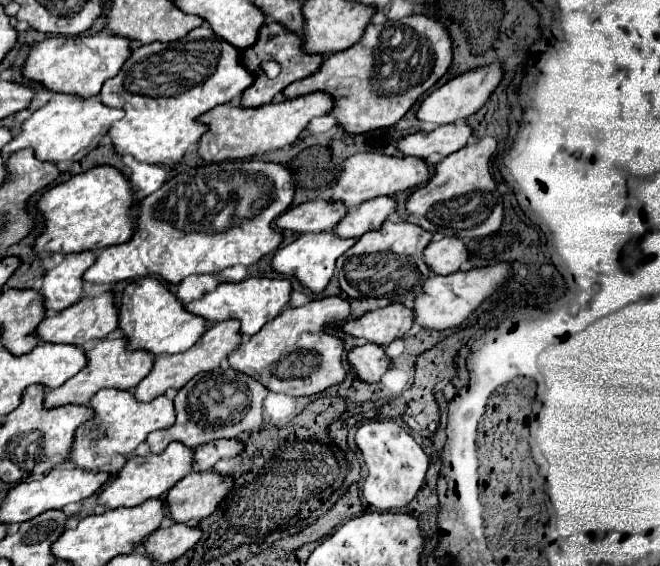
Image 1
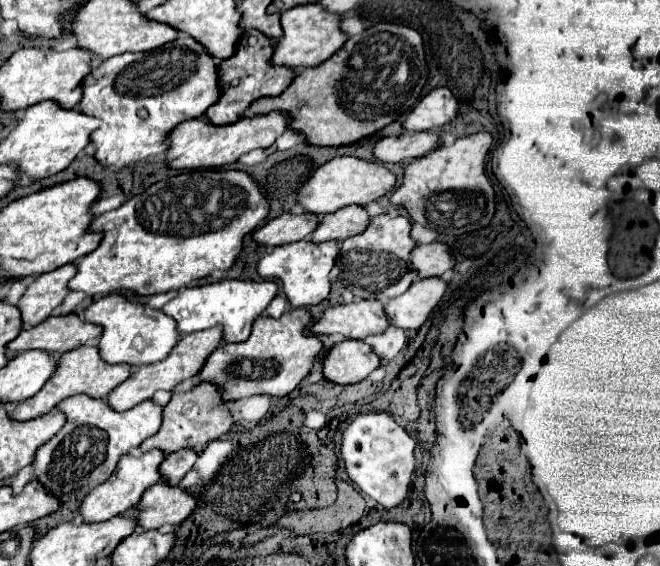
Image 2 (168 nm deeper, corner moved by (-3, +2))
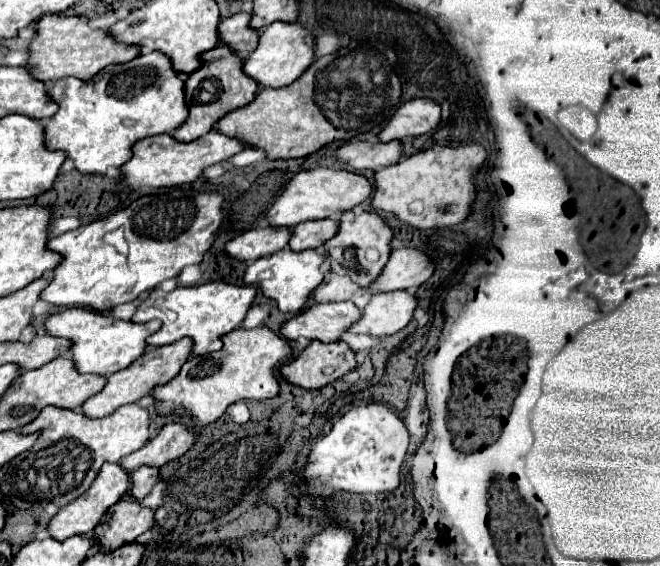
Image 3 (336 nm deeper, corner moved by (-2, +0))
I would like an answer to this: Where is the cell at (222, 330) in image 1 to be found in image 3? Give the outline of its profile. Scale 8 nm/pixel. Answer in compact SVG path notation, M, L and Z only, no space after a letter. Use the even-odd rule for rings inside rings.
M181 338L175 344L167 344L167 346L155 346L149 348L145 352L145 356L137 362L133 362L129 368L119 370L117 374L111 374L107 378L107 384L101 392L97 392L95 396L91 396L83 406L83 414L91 416L91 418L103 418L107 414L113 414L119 406L137 402L143 396L149 396L153 392L155 386L171 382L171 378L175 378L183 366L183 362L187 362L187 358L191 356L191 338Z

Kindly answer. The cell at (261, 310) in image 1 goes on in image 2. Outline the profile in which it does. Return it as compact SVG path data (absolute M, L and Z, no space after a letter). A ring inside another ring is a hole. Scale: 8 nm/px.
M220 280L214 284L202 284L194 288L178 290L176 298L166 302L160 310L176 320L176 330L180 334L190 334L196 330L222 326L222 342L234 344L244 342L250 336L252 322L262 314L262 310L276 296L278 286L268 280L252 282L252 280Z

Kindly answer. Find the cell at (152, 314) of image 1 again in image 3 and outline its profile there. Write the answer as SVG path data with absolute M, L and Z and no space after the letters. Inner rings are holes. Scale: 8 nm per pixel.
M75 308L57 312L45 322L47 334L61 336L73 342L71 350L79 372L91 372L101 376L111 376L131 366L131 362L137 362L147 352L147 336L155 334L159 326L161 322L157 320L137 324L131 320L117 320L109 314L91 314L91 310L75 310Z

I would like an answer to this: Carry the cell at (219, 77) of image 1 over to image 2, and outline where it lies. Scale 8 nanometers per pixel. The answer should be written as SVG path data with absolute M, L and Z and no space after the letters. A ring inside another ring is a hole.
M190 36L136 54L112 56L90 70L82 80L78 110L104 122L94 134L94 158L104 166L126 168L134 162L162 154L168 148L168 132L184 120L200 118L220 96L216 86L216 60L204 56Z

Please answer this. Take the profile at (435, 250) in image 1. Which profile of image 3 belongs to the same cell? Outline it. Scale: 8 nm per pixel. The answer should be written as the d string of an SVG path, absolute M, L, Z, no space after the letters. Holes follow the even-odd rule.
M401 248L391 252L391 258L381 276L369 288L375 288L379 292L417 290L433 276L433 272L435 262L427 254L415 248Z

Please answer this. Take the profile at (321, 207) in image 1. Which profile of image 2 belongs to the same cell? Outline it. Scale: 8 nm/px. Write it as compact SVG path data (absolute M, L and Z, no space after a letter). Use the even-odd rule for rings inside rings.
M282 214L264 226L256 228L252 232L252 240L260 246L266 248L276 248L282 244L298 242L304 240L306 236L312 234L312 228L316 228L318 216L308 216L308 214Z

